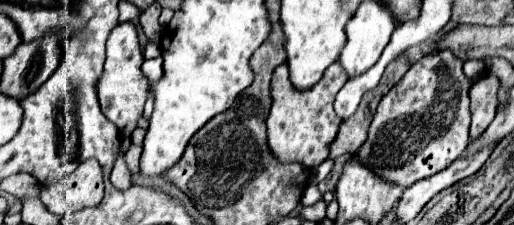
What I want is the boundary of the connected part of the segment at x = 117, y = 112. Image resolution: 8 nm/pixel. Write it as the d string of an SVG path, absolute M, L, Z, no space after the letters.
M122 22L118 24L106 42L106 64L104 64L104 74L98 84L98 96L100 96L100 108L108 120L112 120L118 128L120 134L132 136L132 132L138 126L138 120L144 112L144 102L148 96L148 82L140 70L144 62L140 44L138 44L138 32L132 22Z

